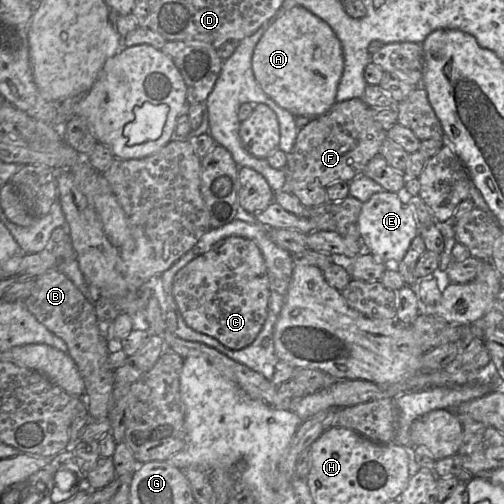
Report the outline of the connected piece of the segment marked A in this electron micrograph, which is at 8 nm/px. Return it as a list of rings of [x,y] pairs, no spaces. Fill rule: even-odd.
[[[294,6],[275,20],[257,43],[252,69],[263,91],[295,117],[316,118],[335,103],[344,69],[342,44],[324,20],[304,8]]]

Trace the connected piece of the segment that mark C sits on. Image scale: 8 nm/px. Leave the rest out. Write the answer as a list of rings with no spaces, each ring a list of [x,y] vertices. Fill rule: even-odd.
[[[231,236],[217,242],[210,251],[196,257],[174,278],[173,294],[189,327],[217,339],[232,350],[243,349],[254,342],[268,315],[270,286],[266,263],[257,244],[244,237]]]

